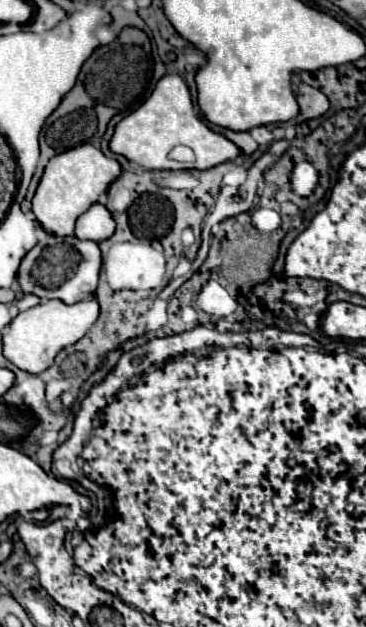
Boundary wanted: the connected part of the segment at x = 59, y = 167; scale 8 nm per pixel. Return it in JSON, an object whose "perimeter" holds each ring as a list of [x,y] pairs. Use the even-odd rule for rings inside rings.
{"perimeter":[[[89,143],[69,149],[67,153],[55,155],[47,163],[37,193],[33,197],[33,213],[37,221],[51,235],[57,237],[73,235],[77,217],[85,213],[93,203],[97,203],[99,195],[107,191],[107,187],[119,177],[119,173],[121,165],[115,159],[105,157],[101,149],[95,149]]]}

